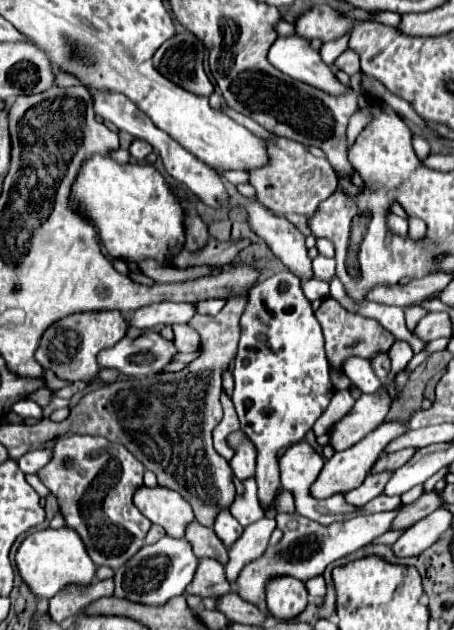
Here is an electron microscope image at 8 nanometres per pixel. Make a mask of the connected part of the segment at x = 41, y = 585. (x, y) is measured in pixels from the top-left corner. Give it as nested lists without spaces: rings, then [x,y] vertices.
[[[48,527],[48,529],[38,529],[38,531],[30,533],[22,541],[22,545],[16,553],[16,565],[20,569],[22,579],[30,585],[32,593],[38,599],[54,597],[68,583],[88,585],[88,583],[92,583],[94,573],[96,573],[96,565],[88,559],[82,539],[70,527],[60,527],[60,529]]]

